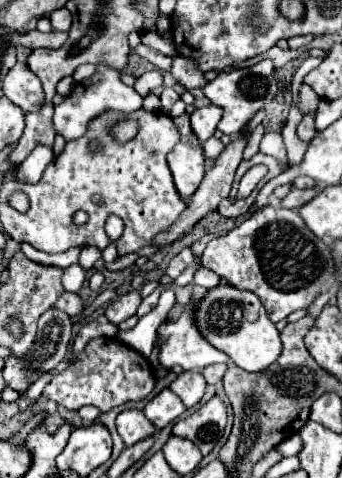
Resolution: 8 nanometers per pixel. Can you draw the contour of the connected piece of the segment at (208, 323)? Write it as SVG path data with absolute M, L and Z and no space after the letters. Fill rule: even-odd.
M216 285L206 291L206 297L192 303L194 303L194 321L202 337L218 351L224 351L240 369L260 373L278 359L282 351L280 333L270 321L256 293L230 285Z

